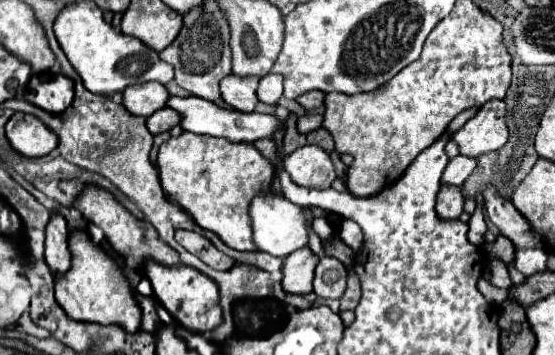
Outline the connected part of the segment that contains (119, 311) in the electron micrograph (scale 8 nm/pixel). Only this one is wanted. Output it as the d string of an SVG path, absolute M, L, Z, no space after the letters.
M70 230L70 250L74 250L72 266L62 278L56 278L56 300L72 320L120 324L128 332L140 330L140 306L132 294L130 282L116 260L96 242L86 230Z

